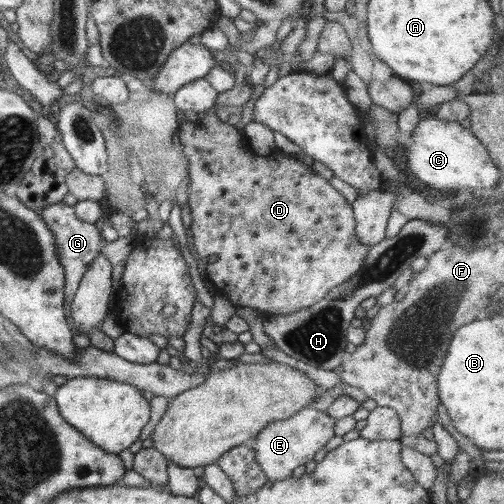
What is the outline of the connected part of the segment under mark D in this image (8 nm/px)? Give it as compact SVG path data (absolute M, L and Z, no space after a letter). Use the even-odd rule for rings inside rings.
M215 112L199 113L197 124L192 123L192 121L184 122L178 129L178 136L189 168L189 185L187 186L189 201L187 204L191 210L192 224L188 231L192 239L192 246L199 254L199 258L206 261L207 280L211 281L217 288L218 295L229 298L230 302L238 307L255 308L262 314L292 314L318 302L328 294L331 288L346 282L348 278L361 269L371 247L362 244L356 236L353 208L346 202L344 195L337 188L312 171L309 160L291 158L291 156L286 156L286 153L282 153L280 149L267 157L259 156L247 146L241 129L236 129L235 125L219 120L219 116Z

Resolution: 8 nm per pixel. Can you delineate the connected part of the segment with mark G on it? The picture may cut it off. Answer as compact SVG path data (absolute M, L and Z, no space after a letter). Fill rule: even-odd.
M63 202L48 205L45 209L37 210L37 213L43 218L43 221L48 225L51 232L53 232L55 238L56 252L60 264L63 266L66 279L64 287L64 314L66 315L70 330L73 334L76 334L75 330L77 330L77 324L71 317L71 304L84 273L88 270L90 263L98 256L98 253L103 248L104 239L101 229L100 226L96 224L90 224L78 218L74 207L69 204L64 204Z

